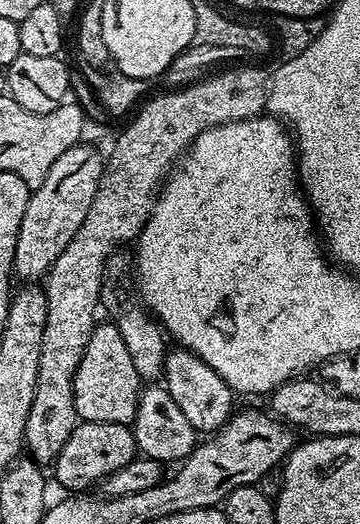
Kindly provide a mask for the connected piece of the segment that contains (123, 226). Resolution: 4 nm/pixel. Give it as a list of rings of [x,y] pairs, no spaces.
[[[246,65],[233,66],[233,71],[217,70],[197,82],[154,96],[127,120],[129,123],[125,125],[124,132],[115,136],[116,144],[106,155],[100,184],[89,212],[42,283],[48,302],[46,329],[42,337],[36,392],[24,434],[27,454],[37,464],[55,464],[56,454],[78,426],[72,378],[98,319],[96,302],[98,305],[102,299],[100,285],[106,280],[108,259],[118,251],[119,243],[131,244],[139,236],[162,184],[184,152],[207,127],[239,119],[254,119],[269,106],[269,76],[263,75],[256,67],[242,66]]]

